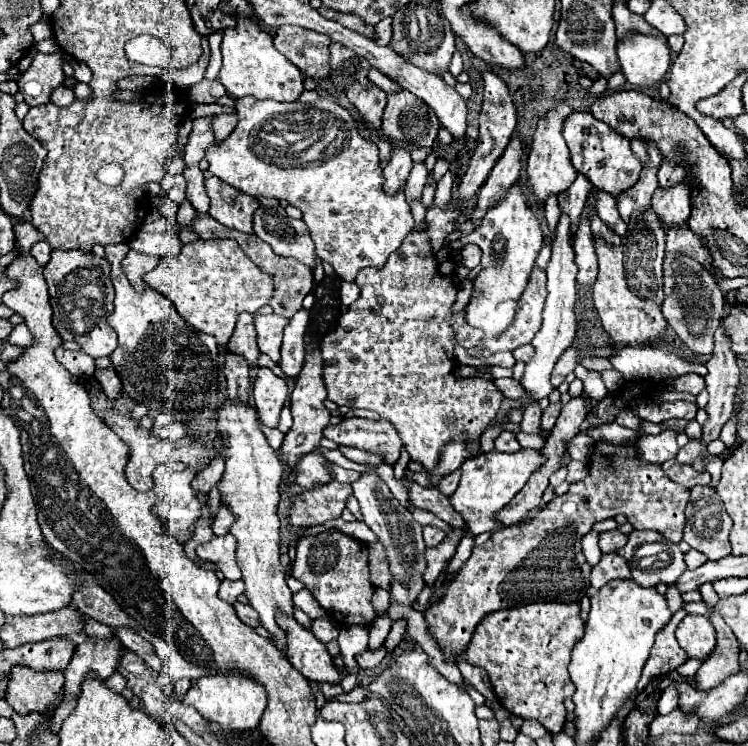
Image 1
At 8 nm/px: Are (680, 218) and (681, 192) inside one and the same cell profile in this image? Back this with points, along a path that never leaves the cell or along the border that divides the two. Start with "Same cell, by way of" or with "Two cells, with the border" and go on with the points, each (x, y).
Same cell, by way of (678, 205)

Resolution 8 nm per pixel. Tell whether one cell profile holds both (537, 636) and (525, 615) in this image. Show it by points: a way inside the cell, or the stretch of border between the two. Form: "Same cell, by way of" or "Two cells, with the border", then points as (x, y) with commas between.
Same cell, by way of (535, 632)

